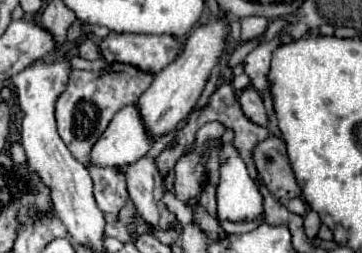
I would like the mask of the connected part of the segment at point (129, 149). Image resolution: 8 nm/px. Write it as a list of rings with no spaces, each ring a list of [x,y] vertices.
[[[137,103],[125,105],[109,123],[107,131],[95,143],[91,151],[93,165],[101,167],[127,167],[147,155],[153,145],[153,137],[145,129]]]

